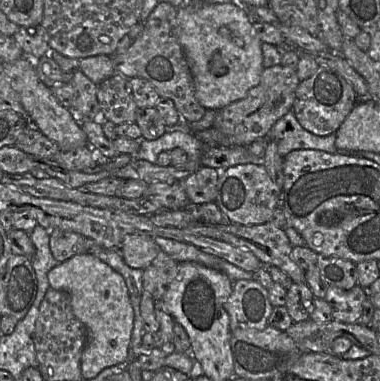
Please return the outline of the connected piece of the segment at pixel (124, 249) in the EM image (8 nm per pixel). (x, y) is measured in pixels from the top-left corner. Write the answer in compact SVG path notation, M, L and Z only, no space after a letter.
M143 235L126 237L120 244L121 256L131 268L145 269L161 251L154 238Z

